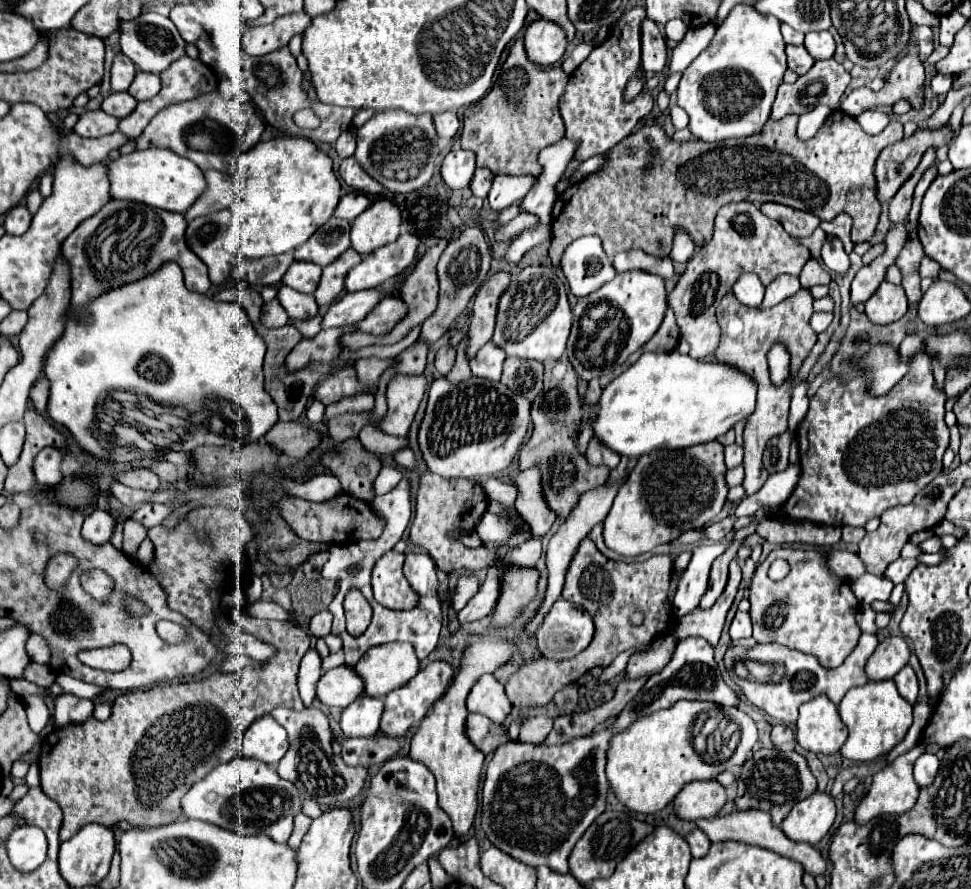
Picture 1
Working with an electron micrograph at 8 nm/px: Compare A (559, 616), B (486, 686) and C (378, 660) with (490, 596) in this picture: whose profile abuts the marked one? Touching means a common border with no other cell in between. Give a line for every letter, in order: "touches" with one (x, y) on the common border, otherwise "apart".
A: apart
B: apart
C: apart

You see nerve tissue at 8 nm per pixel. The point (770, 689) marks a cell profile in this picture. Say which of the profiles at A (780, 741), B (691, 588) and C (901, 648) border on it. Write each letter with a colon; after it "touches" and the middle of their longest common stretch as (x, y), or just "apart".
A: touches (785, 724)
B: apart
C: touches (866, 662)

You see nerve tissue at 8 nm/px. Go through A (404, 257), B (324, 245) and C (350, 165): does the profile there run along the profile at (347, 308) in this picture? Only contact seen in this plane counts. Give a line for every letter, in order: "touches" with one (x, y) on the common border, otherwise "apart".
A: touches (360, 290)
B: apart
C: apart

